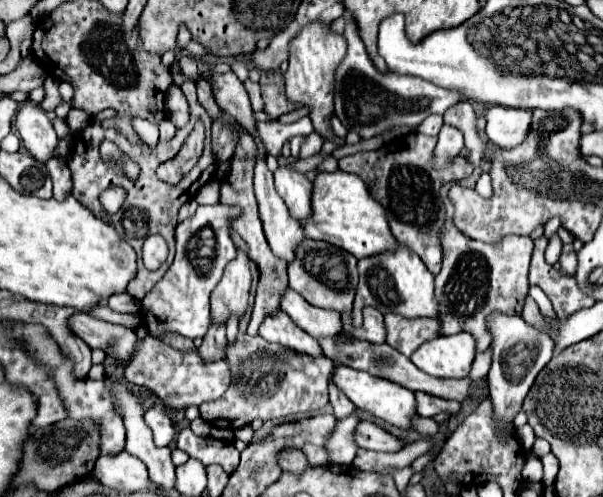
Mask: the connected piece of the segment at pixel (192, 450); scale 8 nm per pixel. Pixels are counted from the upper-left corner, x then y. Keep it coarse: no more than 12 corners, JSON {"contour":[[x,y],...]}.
{"contour":[[179,431],[177,447],[203,465],[217,463],[225,473],[239,465],[231,441]]}

